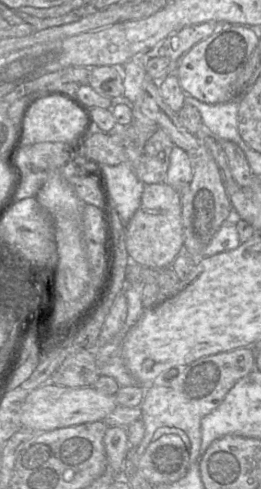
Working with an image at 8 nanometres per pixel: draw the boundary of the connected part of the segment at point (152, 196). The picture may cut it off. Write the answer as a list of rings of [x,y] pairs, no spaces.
[[[165,182],[145,185],[140,206],[126,226],[125,246],[128,255],[142,266],[161,269],[171,266],[183,251],[183,243],[180,193]]]

